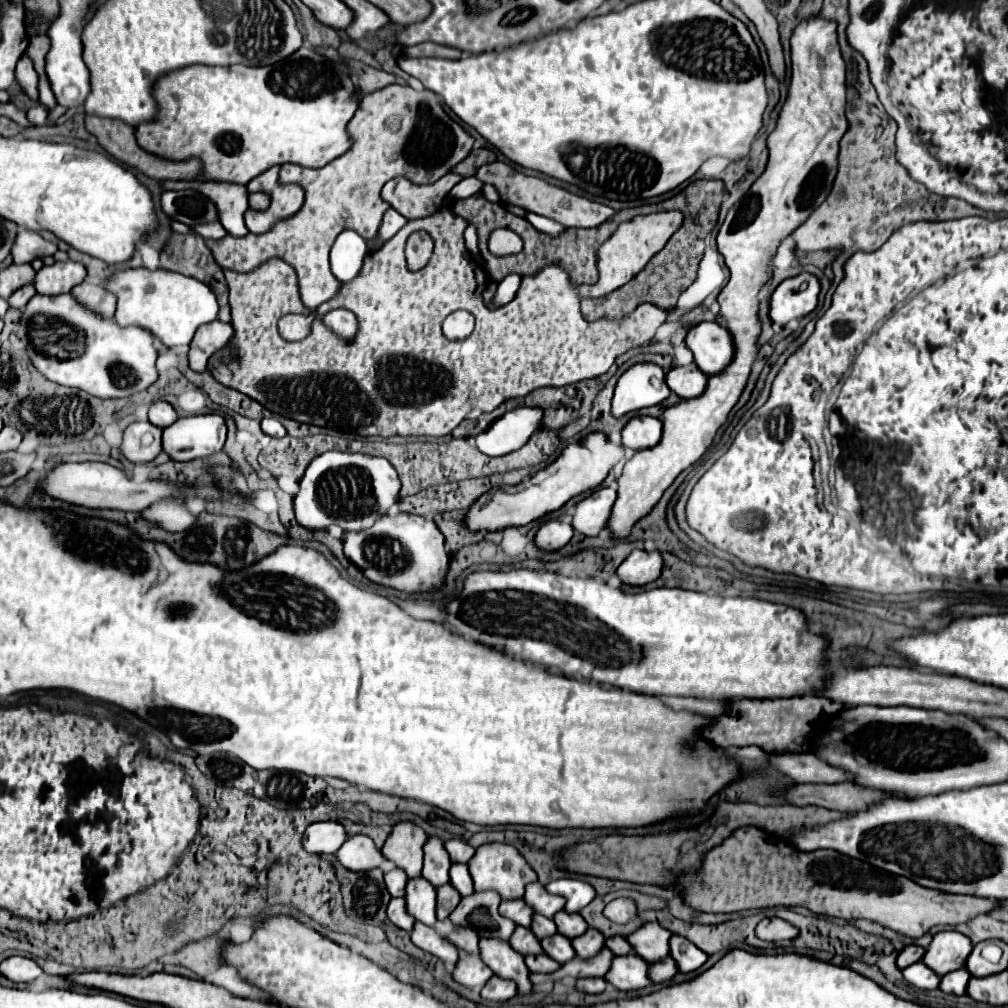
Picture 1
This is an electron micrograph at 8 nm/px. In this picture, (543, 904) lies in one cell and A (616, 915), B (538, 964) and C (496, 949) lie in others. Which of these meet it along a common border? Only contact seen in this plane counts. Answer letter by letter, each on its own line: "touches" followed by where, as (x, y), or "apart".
A: apart
B: apart
C: apart

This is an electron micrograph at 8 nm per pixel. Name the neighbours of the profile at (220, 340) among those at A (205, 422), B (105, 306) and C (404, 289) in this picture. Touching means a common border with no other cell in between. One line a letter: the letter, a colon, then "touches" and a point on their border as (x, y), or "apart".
A: apart
B: touches (199, 326)
C: touches (229, 339)

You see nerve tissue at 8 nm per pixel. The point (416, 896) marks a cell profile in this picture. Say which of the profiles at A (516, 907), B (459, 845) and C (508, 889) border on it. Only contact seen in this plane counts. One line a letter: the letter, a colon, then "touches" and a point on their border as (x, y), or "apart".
A: apart
B: apart
C: apart

